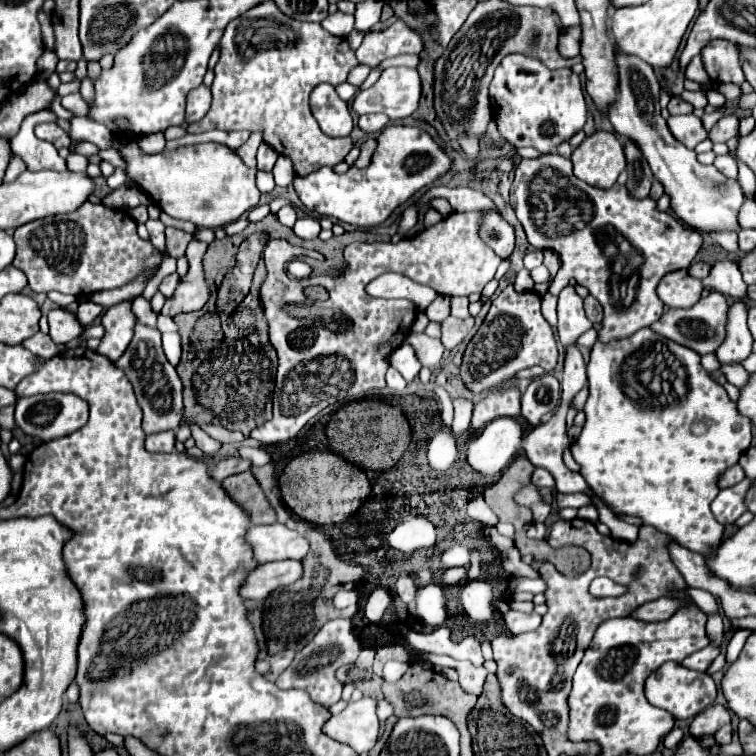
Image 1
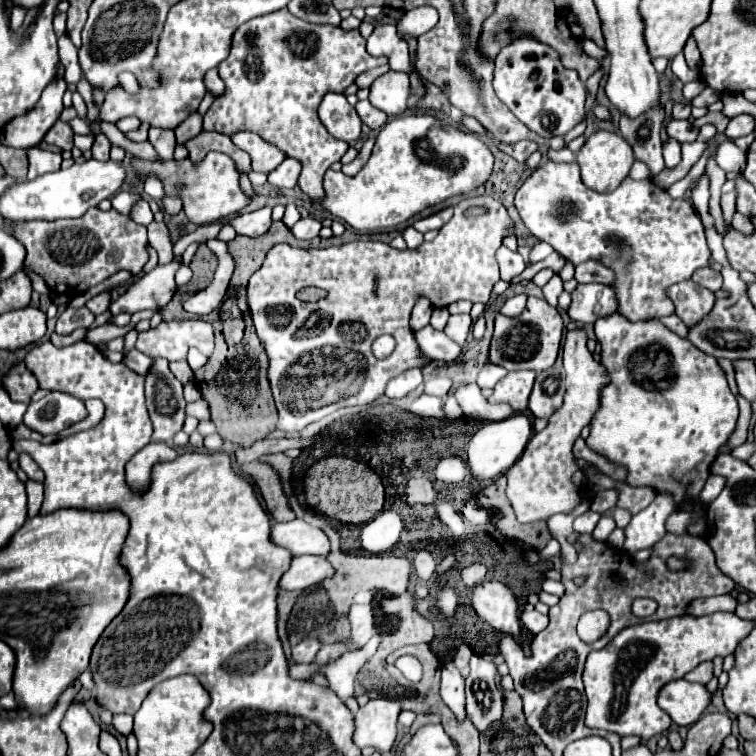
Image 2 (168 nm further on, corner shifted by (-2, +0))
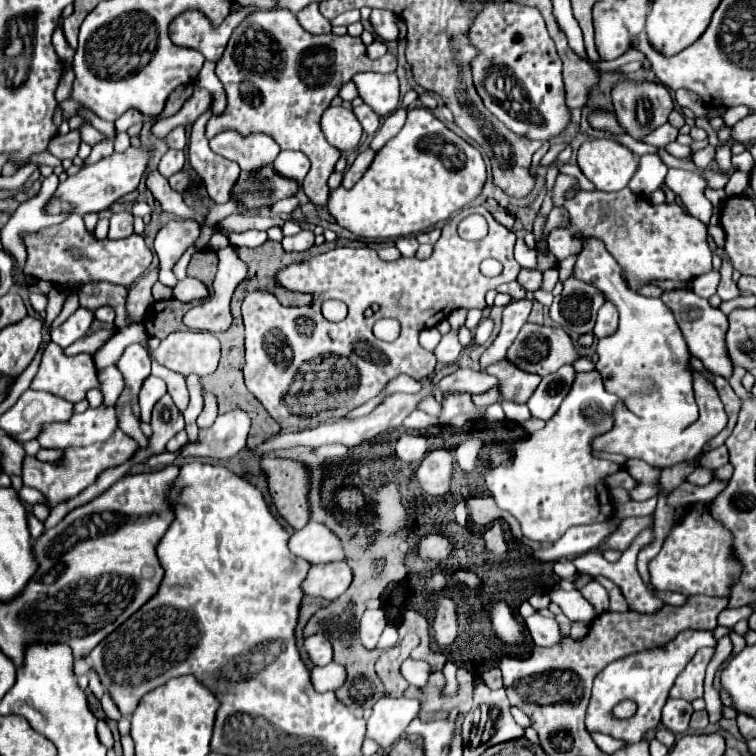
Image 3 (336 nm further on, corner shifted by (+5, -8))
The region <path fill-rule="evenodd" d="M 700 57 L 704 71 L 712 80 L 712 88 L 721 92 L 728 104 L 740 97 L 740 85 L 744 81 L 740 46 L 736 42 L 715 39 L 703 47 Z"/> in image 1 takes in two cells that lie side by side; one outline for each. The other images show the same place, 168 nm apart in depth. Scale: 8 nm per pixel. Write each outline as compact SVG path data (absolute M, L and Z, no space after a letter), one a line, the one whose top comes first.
M715 39L703 47L700 57L704 71L708 73L712 82L742 85L744 73L740 60L740 46L736 42Z
M712 82L712 88L721 92L726 97L727 103L732 103L733 100L740 97L742 94L741 87L734 83Z

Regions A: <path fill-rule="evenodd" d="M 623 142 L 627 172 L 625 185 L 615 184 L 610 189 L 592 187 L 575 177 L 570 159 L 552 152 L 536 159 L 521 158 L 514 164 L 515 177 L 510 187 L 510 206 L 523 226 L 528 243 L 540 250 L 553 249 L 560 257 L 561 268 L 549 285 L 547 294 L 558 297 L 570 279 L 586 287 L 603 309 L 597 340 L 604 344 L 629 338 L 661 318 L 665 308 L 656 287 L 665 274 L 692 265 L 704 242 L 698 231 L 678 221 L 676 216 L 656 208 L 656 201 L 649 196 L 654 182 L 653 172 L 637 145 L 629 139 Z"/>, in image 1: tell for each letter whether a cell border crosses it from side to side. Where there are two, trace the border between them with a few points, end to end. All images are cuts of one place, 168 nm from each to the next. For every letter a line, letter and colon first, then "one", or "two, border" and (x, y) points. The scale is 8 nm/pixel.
A: two, border (624, 185), (626, 192), (635, 199), (649, 197)

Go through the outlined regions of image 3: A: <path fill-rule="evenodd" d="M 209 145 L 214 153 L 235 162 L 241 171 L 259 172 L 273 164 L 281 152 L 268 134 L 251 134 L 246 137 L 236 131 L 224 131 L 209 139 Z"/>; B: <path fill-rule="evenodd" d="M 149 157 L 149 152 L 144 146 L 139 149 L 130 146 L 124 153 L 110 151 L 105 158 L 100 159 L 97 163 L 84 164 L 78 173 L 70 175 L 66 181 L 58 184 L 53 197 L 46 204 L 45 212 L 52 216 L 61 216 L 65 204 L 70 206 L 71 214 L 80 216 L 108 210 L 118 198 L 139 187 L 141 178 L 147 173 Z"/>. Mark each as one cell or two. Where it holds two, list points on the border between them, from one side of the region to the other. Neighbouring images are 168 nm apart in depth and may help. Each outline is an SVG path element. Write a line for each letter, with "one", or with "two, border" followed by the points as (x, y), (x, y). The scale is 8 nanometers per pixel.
A: one
B: one

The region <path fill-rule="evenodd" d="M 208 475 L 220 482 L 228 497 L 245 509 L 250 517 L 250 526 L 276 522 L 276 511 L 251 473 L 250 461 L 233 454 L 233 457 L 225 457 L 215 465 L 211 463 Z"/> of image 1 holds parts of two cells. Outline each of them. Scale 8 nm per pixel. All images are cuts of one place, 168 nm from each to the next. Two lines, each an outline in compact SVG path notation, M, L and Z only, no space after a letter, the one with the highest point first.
M233 454L233 457L225 457L225 459L217 461L215 465L211 463L208 475L214 478L214 481L222 482L231 475L237 475L237 473L247 470L250 470L250 461Z
M251 470L231 475L220 484L228 497L249 514L250 526L270 525L276 522L276 511L263 494Z

